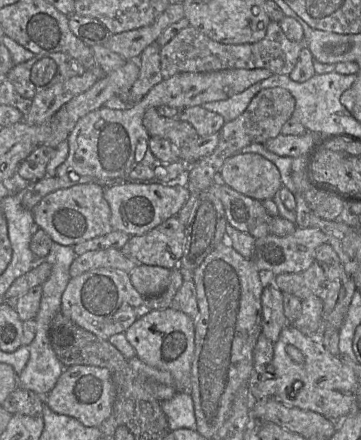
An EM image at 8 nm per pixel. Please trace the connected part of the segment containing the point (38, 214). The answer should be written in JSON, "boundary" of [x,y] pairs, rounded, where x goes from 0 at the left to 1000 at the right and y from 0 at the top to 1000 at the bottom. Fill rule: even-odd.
{"boundary":[[[263,416],[216,418],[136,439],[91,473],[100,511],[122,523],[150,552],[205,557],[294,534],[313,525],[305,509],[305,473],[285,443],[288,427]]]}

